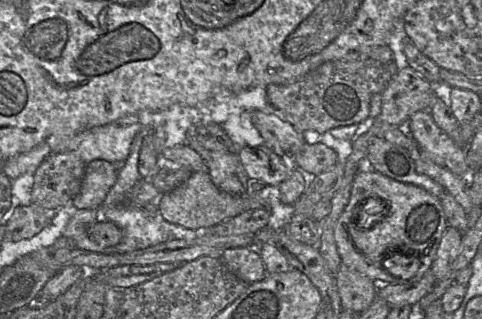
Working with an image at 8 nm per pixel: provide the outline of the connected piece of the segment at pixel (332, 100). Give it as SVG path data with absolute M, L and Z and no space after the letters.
M386 44L374 46L341 59L324 62L293 83L270 84L266 87L266 98L298 132L311 130L325 133L332 128L366 121L372 96L381 94L397 71L390 47Z

